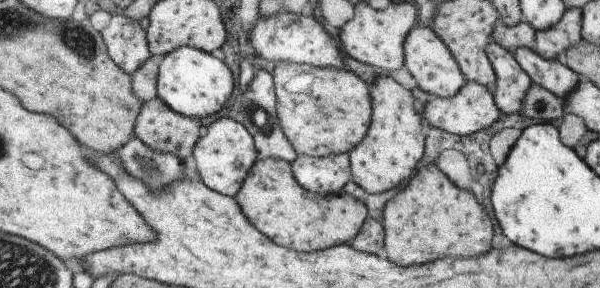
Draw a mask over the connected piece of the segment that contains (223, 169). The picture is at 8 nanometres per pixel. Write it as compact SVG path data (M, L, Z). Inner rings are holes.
M230 116L215 119L206 127L202 140L194 151L196 169L203 179L203 184L216 193L227 195L227 197L234 196L257 157L256 148L252 128L249 125L243 125Z

